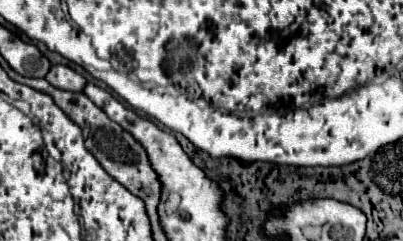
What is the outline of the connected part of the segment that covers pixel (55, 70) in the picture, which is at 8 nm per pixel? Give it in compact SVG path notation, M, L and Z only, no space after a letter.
M62 64L52 66L48 70L48 74L46 74L46 80L52 86L62 88L62 90L70 90L70 92L82 92L84 86L86 86L86 78L84 76L80 76L78 72L74 72L68 66L62 66Z

